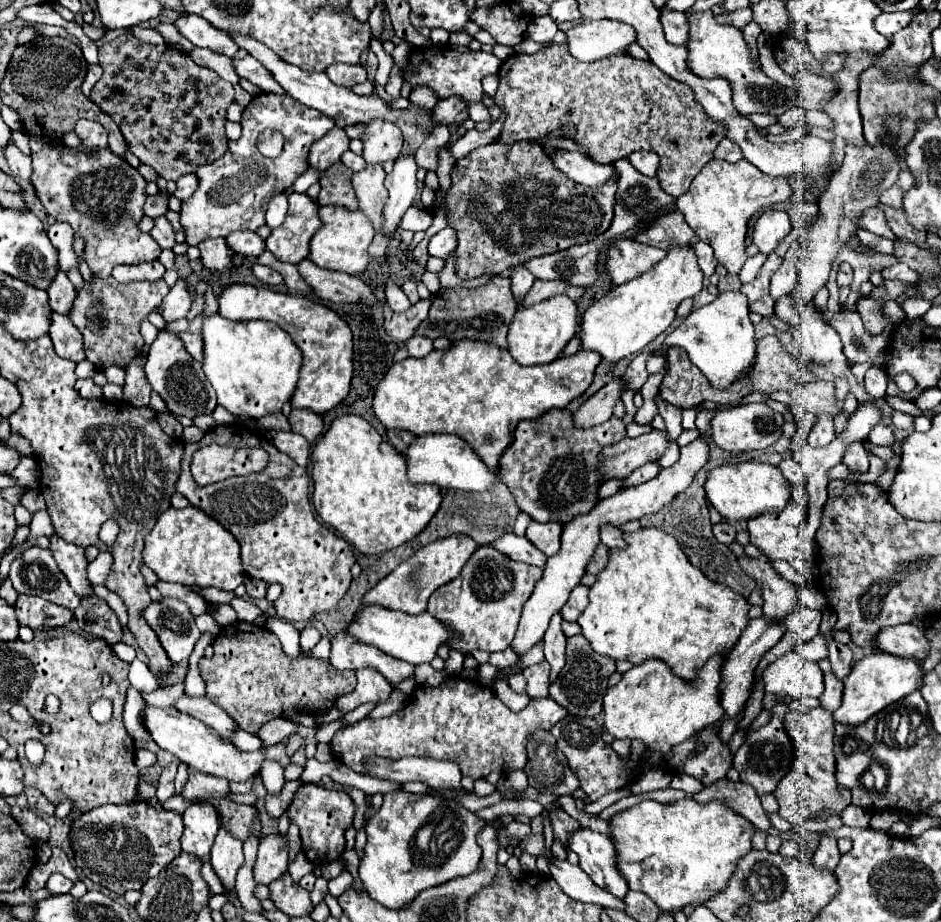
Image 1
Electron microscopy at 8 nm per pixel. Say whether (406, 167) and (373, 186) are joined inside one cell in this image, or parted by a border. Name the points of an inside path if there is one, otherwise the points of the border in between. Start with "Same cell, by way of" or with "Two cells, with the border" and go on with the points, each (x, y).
Two cells, with the border (383, 233), (382, 213), (383, 204), (385, 204), (387, 199), (387, 189), (385, 186), (385, 178), (387, 175)

